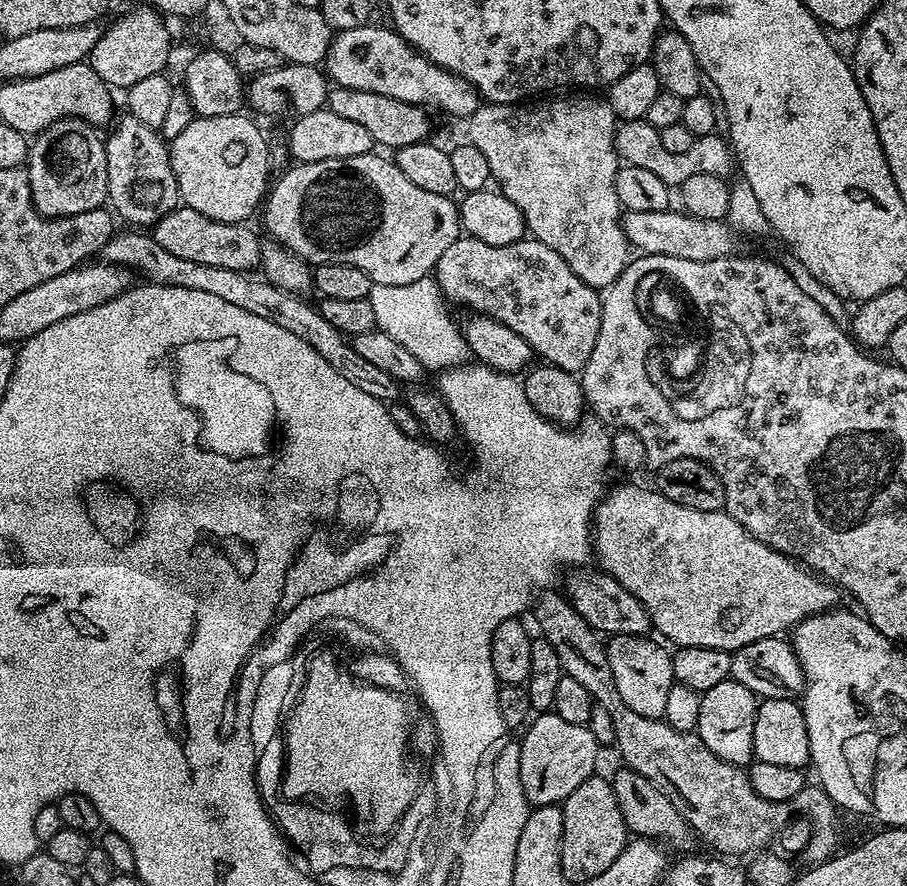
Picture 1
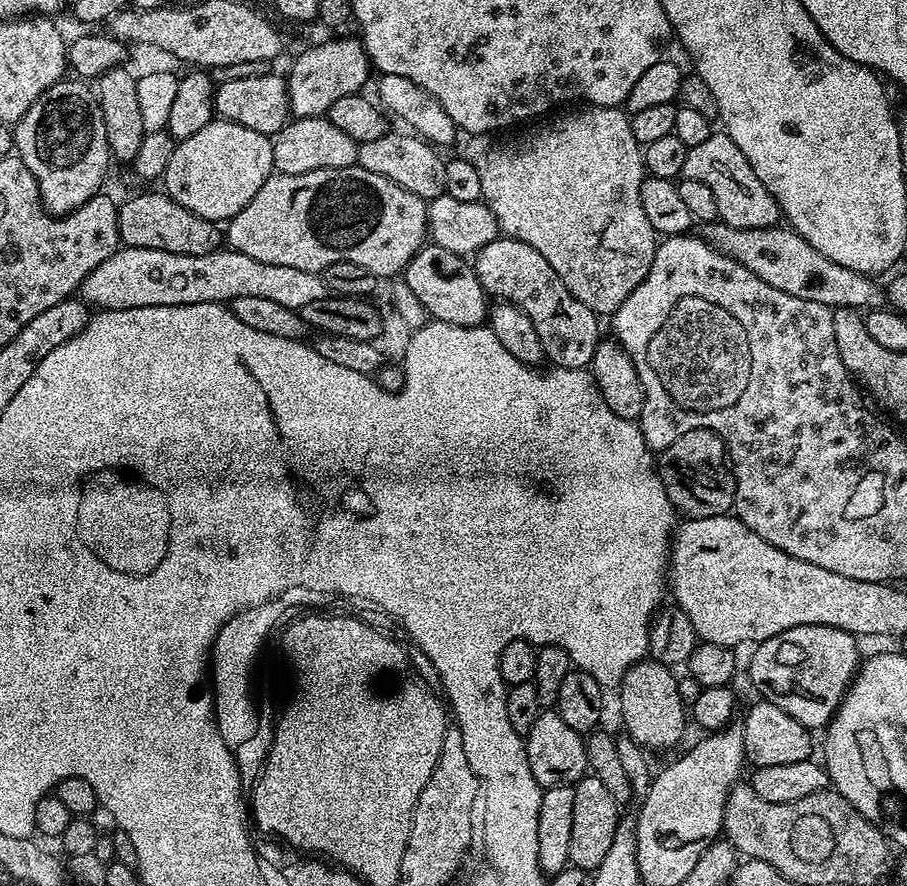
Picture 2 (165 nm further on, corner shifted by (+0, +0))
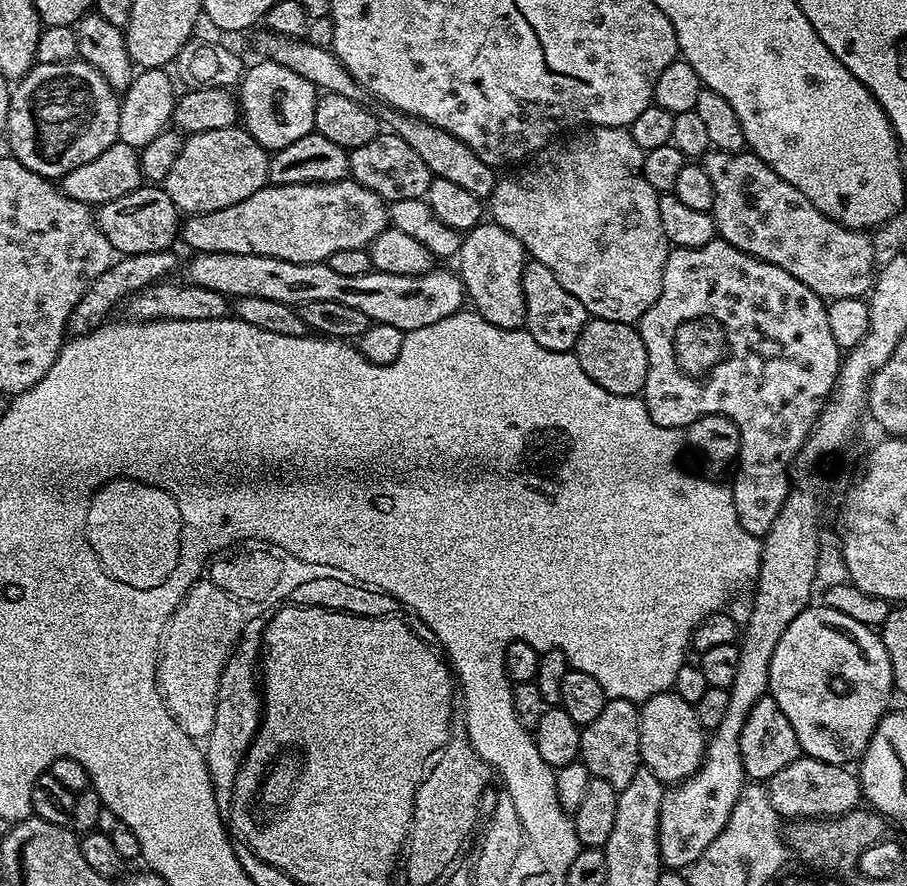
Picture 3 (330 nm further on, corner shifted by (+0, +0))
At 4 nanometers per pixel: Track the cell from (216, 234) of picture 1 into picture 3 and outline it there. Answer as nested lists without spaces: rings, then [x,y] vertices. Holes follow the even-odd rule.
[[[141,186],[114,202],[106,202],[95,209],[96,225],[106,234],[113,253],[121,257],[162,252],[177,243],[182,227],[182,213],[170,194],[160,186]],[[148,187],[148,188],[147,188]]]

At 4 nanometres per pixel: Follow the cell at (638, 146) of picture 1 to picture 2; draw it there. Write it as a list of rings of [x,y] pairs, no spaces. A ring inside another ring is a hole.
[[[713,131],[706,142],[694,146],[686,154],[686,166],[682,166],[680,176],[706,182],[710,190],[714,190],[714,198],[718,202],[718,217],[723,223],[735,228],[775,228],[781,223],[782,213],[778,202],[758,182],[758,174],[746,162],[746,154],[734,146],[734,142],[723,131]]]

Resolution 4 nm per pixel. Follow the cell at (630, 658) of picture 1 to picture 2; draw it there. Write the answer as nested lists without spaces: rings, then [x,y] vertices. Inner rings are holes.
[[[645,658],[634,666],[630,666],[630,670],[626,670],[622,682],[618,685],[620,716],[624,719],[623,731],[644,750],[651,750],[650,748],[672,748],[684,736],[686,705],[678,694],[677,677],[675,675],[672,676],[672,672],[673,669],[669,665],[660,664],[651,658]]]

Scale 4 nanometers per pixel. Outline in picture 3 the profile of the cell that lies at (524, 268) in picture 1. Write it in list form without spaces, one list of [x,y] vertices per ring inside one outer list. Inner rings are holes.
[[[533,259],[525,263],[522,290],[526,298],[526,331],[534,338],[534,342],[538,342],[538,346],[546,346],[546,350],[572,352],[578,342],[578,334],[582,334],[585,324],[590,319],[582,302],[578,302],[578,298],[574,298],[574,294],[570,294],[570,290],[566,290],[566,286],[562,286],[558,278],[554,278],[554,270],[550,270],[550,266],[542,266],[542,262]]]

